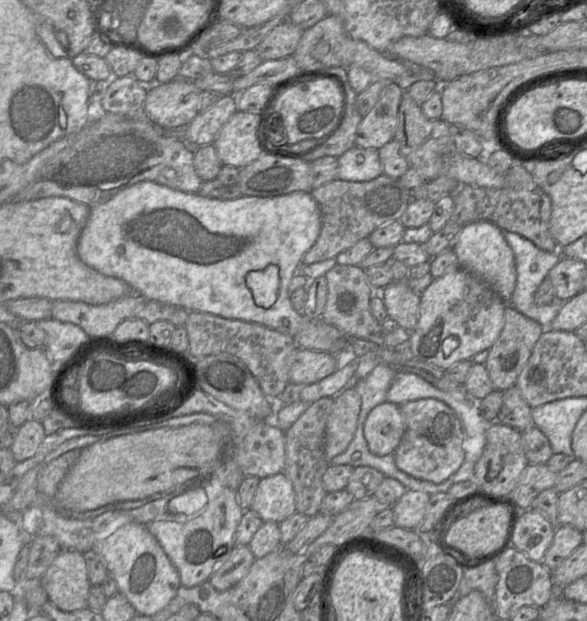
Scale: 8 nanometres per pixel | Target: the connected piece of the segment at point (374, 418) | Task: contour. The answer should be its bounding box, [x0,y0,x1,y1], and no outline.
[364,401,405,456]

